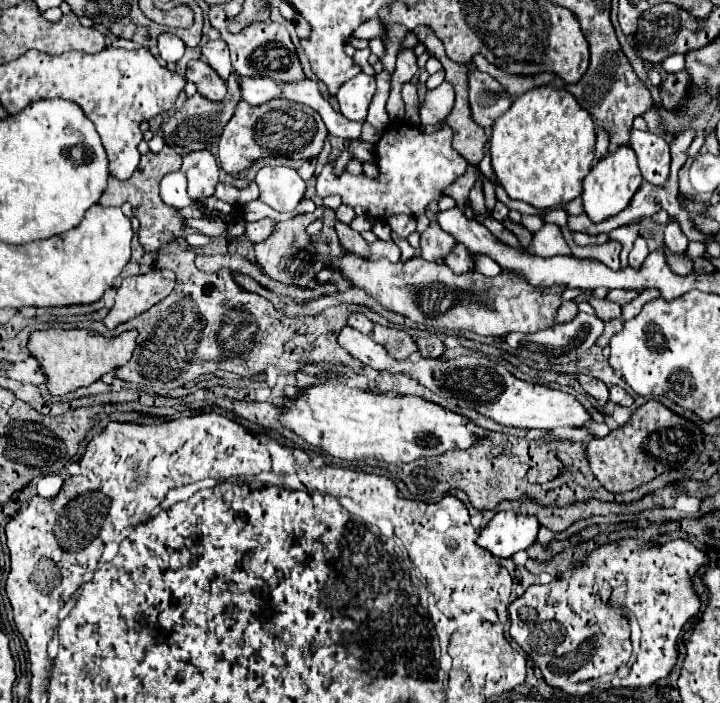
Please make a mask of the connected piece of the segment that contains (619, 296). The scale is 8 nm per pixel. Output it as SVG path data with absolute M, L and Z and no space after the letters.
M612 289L610 293L608 293L608 301L614 301L614 303L620 303L620 305L624 305L624 303L628 303L628 301L632 301L634 297L638 295L638 291L630 291L630 289Z

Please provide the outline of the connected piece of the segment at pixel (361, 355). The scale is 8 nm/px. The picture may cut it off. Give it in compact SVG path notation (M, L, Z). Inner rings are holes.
M344 325L340 335L338 335L338 343L356 359L360 359L362 363L380 369L380 371L392 371L392 373L400 373L404 369L400 369L400 363L396 359L392 359L386 349L376 343L370 335L362 335L360 331Z

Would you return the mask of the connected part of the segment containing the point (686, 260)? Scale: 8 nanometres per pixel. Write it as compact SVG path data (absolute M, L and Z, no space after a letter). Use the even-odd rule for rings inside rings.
M668 249L665 253L668 265L676 274L686 276L693 272L693 261L686 254L674 254Z

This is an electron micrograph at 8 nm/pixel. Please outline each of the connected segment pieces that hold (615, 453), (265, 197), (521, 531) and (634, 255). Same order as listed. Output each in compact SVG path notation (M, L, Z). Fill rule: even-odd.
M648 401L646 405L638 407L638 411L632 415L632 419L626 425L622 425L620 429L612 431L610 435L606 435L602 439L588 441L586 451L588 451L590 469L598 477L598 481L612 493L624 493L628 489L634 489L634 487L654 479L656 475L660 475L668 469L690 469L698 461L700 453L704 451L704 435L702 435L702 429L698 423L670 411L660 401Z
M284 165L262 167L254 181L260 189L260 201L276 211L294 211L306 191L306 183L298 171Z
M498 511L480 531L476 543L498 557L512 557L520 549L528 549L538 535L540 523L534 515L516 511Z
M638 235L636 243L634 243L632 251L630 251L630 257L628 257L630 267L642 267L642 263L644 263L646 255L648 255L648 245L646 245L646 239L644 239L642 235Z

